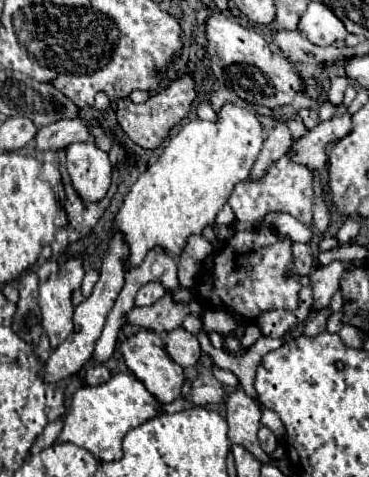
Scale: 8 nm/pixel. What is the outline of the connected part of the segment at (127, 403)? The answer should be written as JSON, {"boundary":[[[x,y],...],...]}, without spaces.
{"boundary":[[[117,373],[107,383],[101,385],[83,385],[79,391],[75,391],[71,399],[71,407],[67,413],[67,421],[63,425],[63,431],[59,433],[59,443],[75,443],[79,447],[85,447],[101,461],[117,461],[123,451],[121,443],[123,437],[143,425],[145,421],[157,417],[161,413],[161,403],[147,393],[145,385],[131,373]]]}

